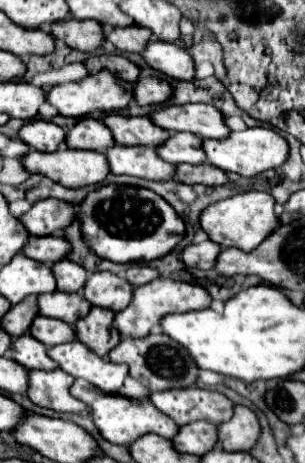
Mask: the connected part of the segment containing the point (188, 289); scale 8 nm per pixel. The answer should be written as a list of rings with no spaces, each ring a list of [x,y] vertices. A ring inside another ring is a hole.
[[[156,277],[154,281],[140,285],[132,293],[132,301],[126,309],[118,311],[114,317],[114,325],[120,331],[122,337],[146,337],[154,327],[158,327],[160,319],[168,313],[184,313],[184,311],[194,311],[194,309],[204,309],[210,305],[210,295],[204,287],[192,285],[192,283],[182,283],[182,281],[172,281],[172,279],[162,279]]]

